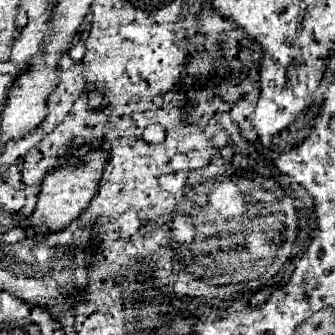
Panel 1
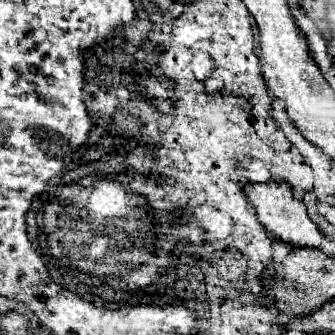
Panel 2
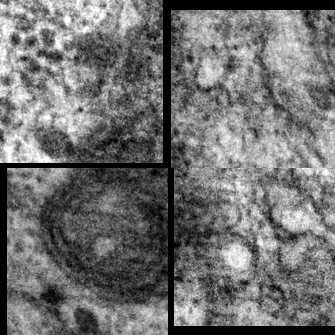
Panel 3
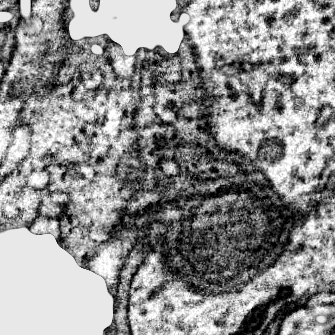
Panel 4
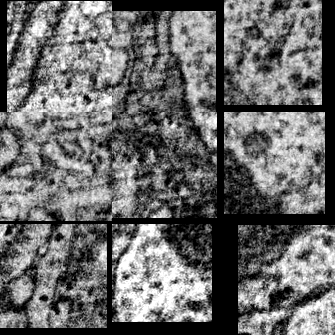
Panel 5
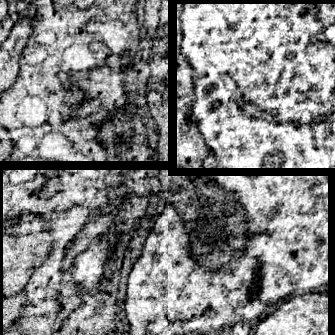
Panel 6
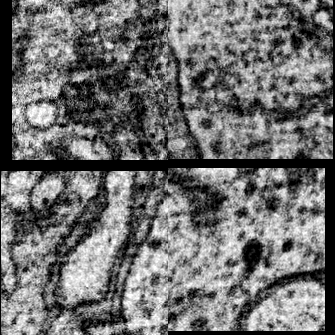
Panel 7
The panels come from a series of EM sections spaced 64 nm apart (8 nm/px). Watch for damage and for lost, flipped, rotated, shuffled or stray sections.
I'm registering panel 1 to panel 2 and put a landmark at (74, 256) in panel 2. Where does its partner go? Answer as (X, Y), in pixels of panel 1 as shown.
(260, 256)

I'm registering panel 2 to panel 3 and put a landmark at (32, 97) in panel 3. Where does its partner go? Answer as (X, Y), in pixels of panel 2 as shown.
(37, 102)

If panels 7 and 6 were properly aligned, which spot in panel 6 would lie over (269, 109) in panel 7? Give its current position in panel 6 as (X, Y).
(280, 122)

